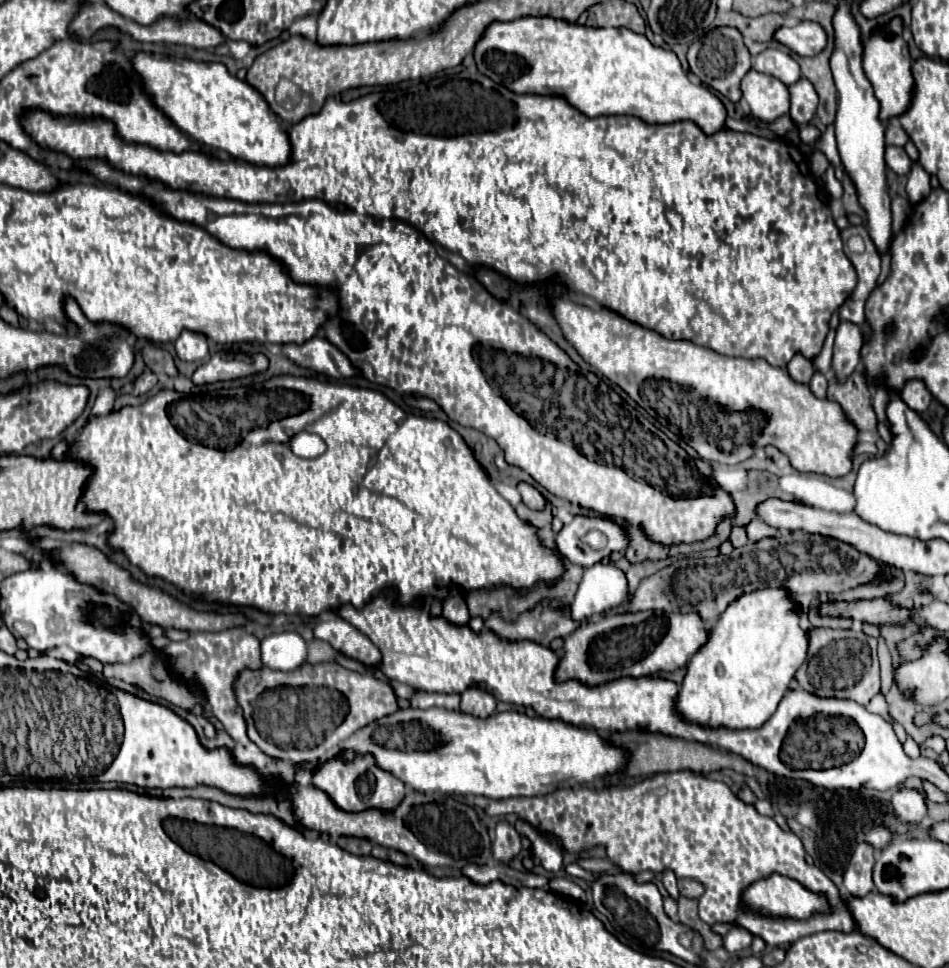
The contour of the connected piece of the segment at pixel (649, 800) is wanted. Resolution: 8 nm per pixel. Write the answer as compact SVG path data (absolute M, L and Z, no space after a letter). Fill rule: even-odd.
M658 772L626 788L562 788L562 792L534 796L534 800L530 796L518 796L518 800L486 800L478 796L476 804L488 816L518 814L540 834L558 838L562 848L572 854L604 846L608 858L630 874L642 870L662 874L664 870L672 870L676 878L692 878L704 886L704 894L698 900L698 912L704 922L736 924L752 936L764 938L770 946L792 944L802 936L824 930L858 932L854 916L850 916L834 882L820 868L804 862L800 838L784 832L770 816L758 814L754 804L740 800L724 782L706 778L700 772ZM770 874L782 874L800 882L810 892L824 894L828 912L794 920L762 916L744 908L742 892Z

